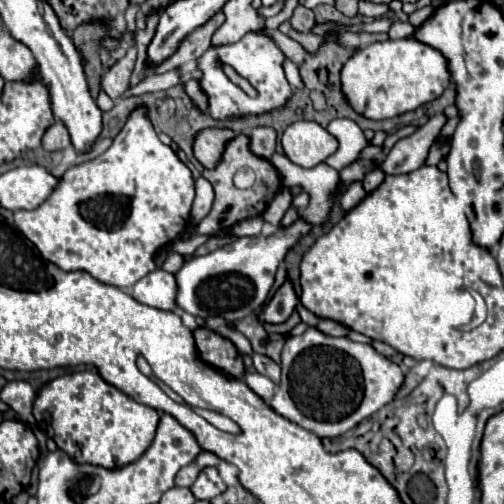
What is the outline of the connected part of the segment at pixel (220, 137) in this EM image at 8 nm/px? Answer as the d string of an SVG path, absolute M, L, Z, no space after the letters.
M204 128L194 136L194 156L204 168L214 168L220 160L224 144L234 136L230 128Z

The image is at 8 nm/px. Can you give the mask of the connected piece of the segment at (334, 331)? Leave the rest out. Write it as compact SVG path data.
M320 320L318 326L316 326L320 332L328 334L328 336L346 336L348 334L348 328L334 322L334 320Z

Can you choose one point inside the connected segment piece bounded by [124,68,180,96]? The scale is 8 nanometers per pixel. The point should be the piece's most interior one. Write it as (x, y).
(152, 82)

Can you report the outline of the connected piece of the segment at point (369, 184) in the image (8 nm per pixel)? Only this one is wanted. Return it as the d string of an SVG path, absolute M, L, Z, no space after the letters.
M374 168L374 170L370 170L366 174L366 178L362 180L362 186L364 186L366 192L372 192L372 190L376 190L382 184L382 180L384 180L384 172L380 168Z

